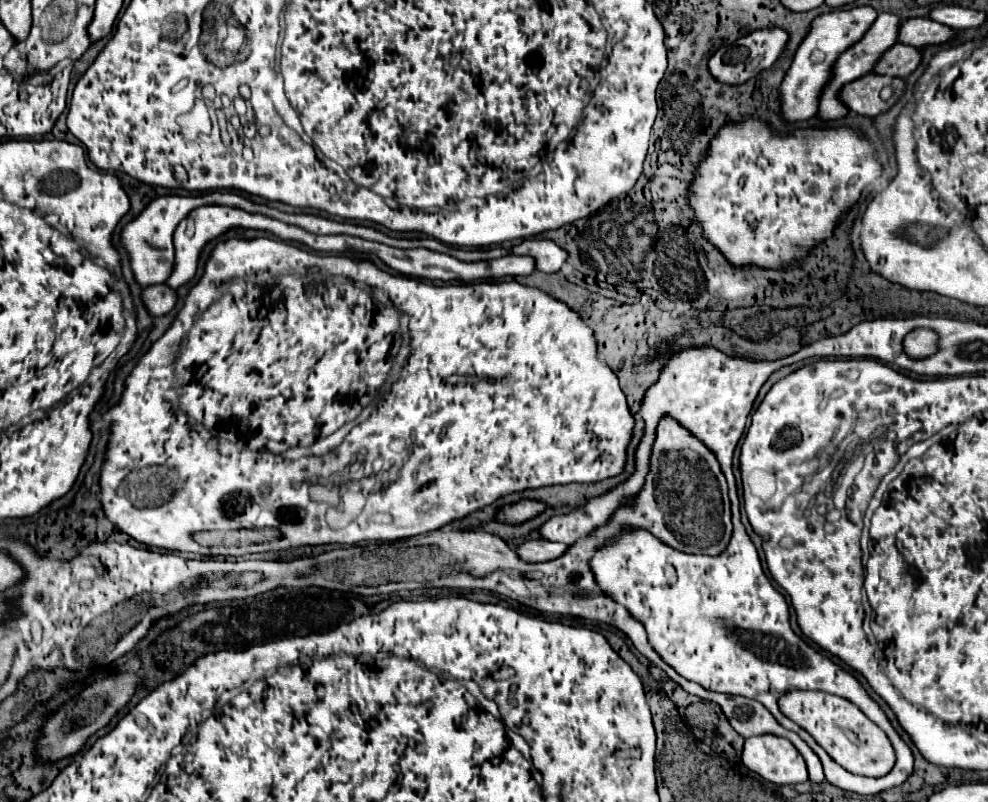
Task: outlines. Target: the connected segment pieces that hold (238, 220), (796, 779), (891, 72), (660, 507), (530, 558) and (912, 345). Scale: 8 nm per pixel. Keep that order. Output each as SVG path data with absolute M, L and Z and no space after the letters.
M211 204L211 206L199 206L195 210L191 210L187 214L187 218L183 218L173 234L173 246L175 246L175 262L173 262L173 270L169 274L169 278L165 280L167 286L171 288L179 288L181 284L189 282L193 276L195 276L195 270L197 270L197 258L201 254L201 248L211 240L211 238L217 238L221 236L223 232L227 232L229 228L233 226L245 226L247 224L247 214L251 212L245 212L241 208L233 208L233 206L219 206L219 204Z
M761 734L745 740L741 762L773 784L799 784L807 780L803 756L785 738Z
M897 42L881 54L881 58L875 62L873 72L883 76L905 78L919 66L919 62L921 62L921 54L917 48Z
M663 416L655 428L655 442L651 446L649 472L643 488L621 504L611 514L613 532L609 542L615 538L617 528L623 524L635 524L649 528L665 544L693 554L721 554L731 538L731 504L727 496L727 482L715 454L683 428L675 418Z
M531 540L525 542L521 546L517 546L517 556L525 562L545 562L545 560L553 560L557 556L561 556L561 552L565 552L565 544L557 544L557 542L549 542L549 540Z
M919 328L919 330L913 330L909 338L905 338L903 346L905 346L905 352L913 358L921 358L921 356L929 356L937 350L937 334L927 330L927 328Z

